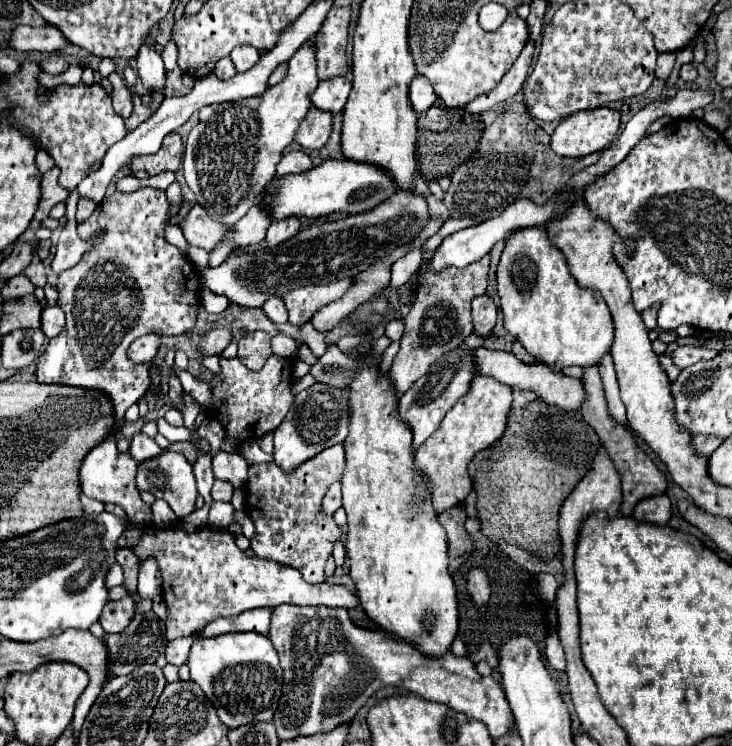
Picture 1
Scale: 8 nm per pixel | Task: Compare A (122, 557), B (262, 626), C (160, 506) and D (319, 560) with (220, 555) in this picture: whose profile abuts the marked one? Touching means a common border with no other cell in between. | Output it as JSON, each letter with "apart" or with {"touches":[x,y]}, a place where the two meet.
{"A":{"touches":[135,554]},"B":{"touches":[235,615]},"C":{"touches":[167,526]},"D":{"touches":[291,567]}}

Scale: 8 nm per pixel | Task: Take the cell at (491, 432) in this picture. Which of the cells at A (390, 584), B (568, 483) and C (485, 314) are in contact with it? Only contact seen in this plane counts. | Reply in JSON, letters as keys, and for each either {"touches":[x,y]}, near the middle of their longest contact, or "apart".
{"A":{"touches":[426,482]},"B":{"touches":[487,448]},"C":"apart"}

